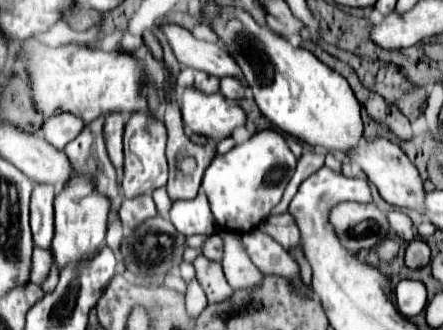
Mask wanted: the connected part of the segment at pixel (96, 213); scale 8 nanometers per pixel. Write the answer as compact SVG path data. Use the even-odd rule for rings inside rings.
M76 174L76 180L68 184L68 188L62 188L54 198L54 240L52 240L52 252L56 258L56 264L62 268L68 262L90 258L96 254L98 246L104 242L106 236L106 220L108 212L112 210L110 202L104 194L98 192L94 178Z

